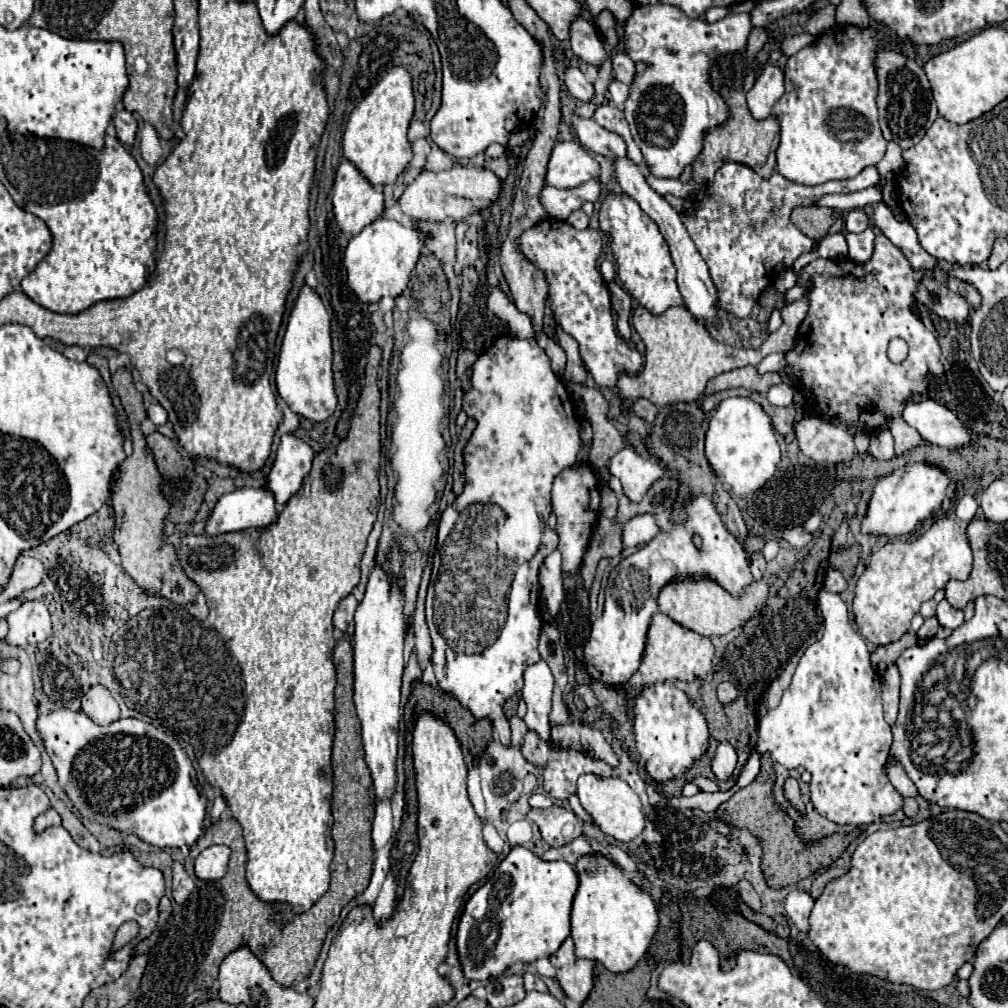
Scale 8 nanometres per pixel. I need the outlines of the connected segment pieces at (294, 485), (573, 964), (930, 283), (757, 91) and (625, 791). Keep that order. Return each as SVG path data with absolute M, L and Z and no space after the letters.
M284 433L280 437L276 461L268 475L268 489L274 493L278 505L284 505L292 493L300 489L302 479L310 471L312 459L314 449L306 441L294 433Z
M570 937L560 945L560 949L550 957L550 961L556 967L556 979L562 985L566 997L582 1005L592 991L594 961L578 959L574 955L574 945Z
M922 277L918 281L918 289L914 297L920 305L928 307L942 319L956 321L956 323L964 323L968 319L970 305L964 301L964 297L948 291L944 283L938 283L932 277Z
M766 65L748 91L748 109L754 119L762 121L770 117L772 105L784 95L784 75L776 65Z
M592 773L580 775L578 777L578 797L580 797L584 811L590 813L594 823L606 835L614 837L616 841L632 841L634 837L638 837L644 831L646 817L644 817L644 811L642 811L642 801L628 787L628 783L624 783L622 779L598 777L598 775L592 775Z

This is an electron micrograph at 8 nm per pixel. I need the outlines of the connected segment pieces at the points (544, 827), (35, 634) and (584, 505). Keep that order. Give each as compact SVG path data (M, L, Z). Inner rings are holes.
M564 807L532 809L528 813L528 819L538 825L548 847L562 847L582 835L582 825L578 823L574 811Z
M26 601L16 609L14 613L8 615L8 625L10 631L6 635L8 645L34 645L42 643L52 635L52 623L50 623L50 613L44 603L40 601Z
M588 465L568 467L564 469L564 473L560 473L560 477L556 477L554 487L552 487L552 509L558 519L556 523L556 533L560 537L558 549L562 553L564 571L568 573L576 573L582 563L582 555L586 551L586 545L592 535L592 527L598 517L598 505L600 505L598 479Z

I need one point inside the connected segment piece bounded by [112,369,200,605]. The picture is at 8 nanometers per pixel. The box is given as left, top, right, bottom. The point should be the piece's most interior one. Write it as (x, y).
(139, 509)

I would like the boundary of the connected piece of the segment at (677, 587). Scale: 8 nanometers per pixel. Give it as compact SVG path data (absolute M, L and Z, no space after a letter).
M770 573L764 581L748 585L748 593L744 593L744 597L738 599L726 593L724 589L720 589L720 585L716 585L714 581L674 581L672 585L666 585L660 591L658 609L660 613L668 615L686 629L692 629L704 637L714 637L714 635L720 637L734 631L736 627L742 627L750 619L758 619L764 613L770 589L776 579L778 573Z

